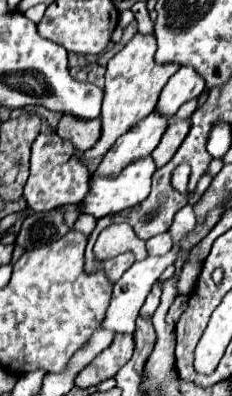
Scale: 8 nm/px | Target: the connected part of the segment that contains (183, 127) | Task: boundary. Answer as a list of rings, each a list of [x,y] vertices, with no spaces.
[[[173,120],[173,124],[169,122],[169,126],[167,126],[167,130],[165,130],[161,142],[159,142],[159,146],[151,154],[153,160],[155,160],[155,164],[157,164],[157,168],[165,166],[173,158],[173,154],[177,152],[177,148],[181,146],[181,142],[185,140],[185,136],[189,132],[189,126],[191,126],[189,120]]]

